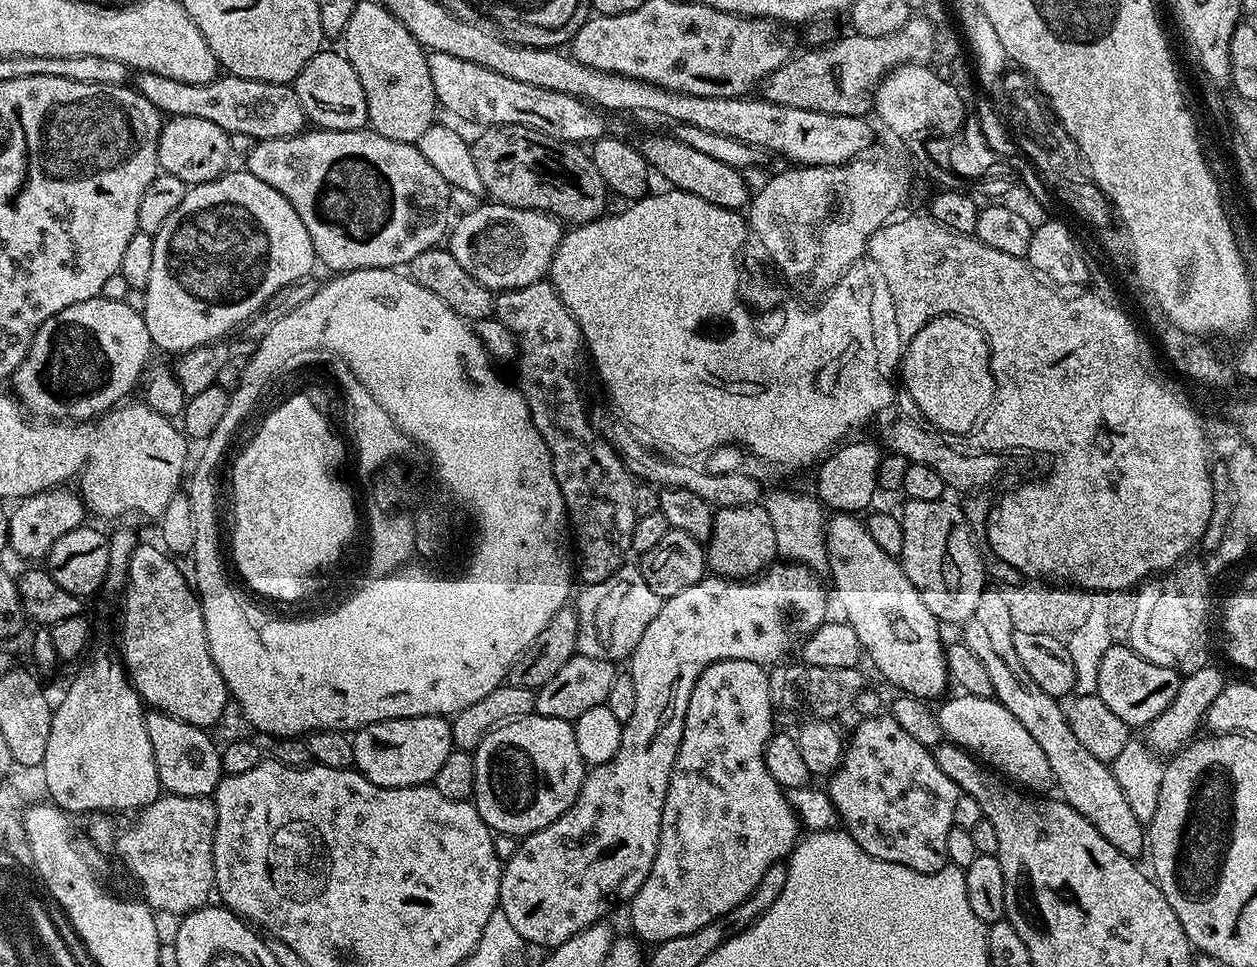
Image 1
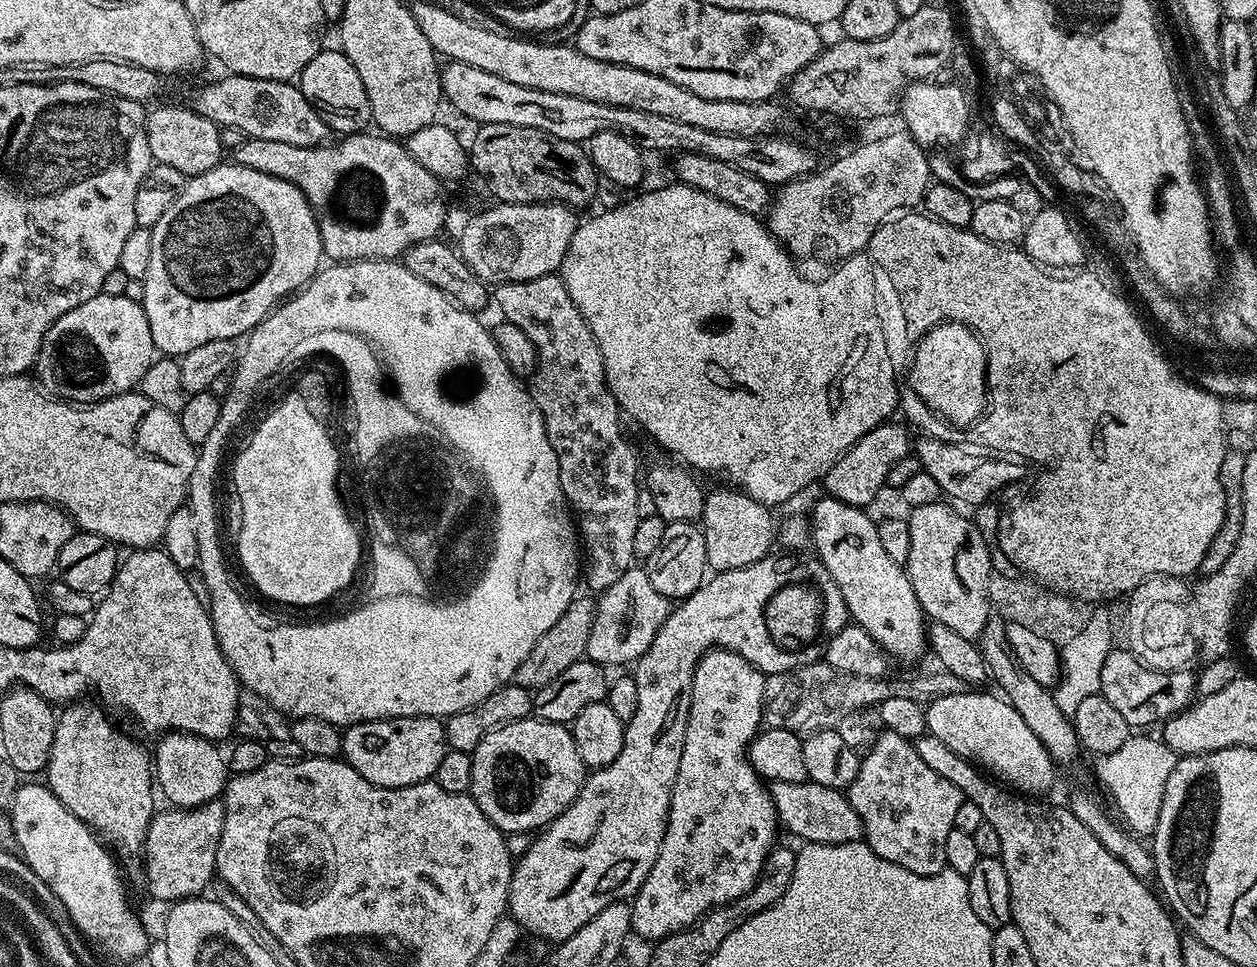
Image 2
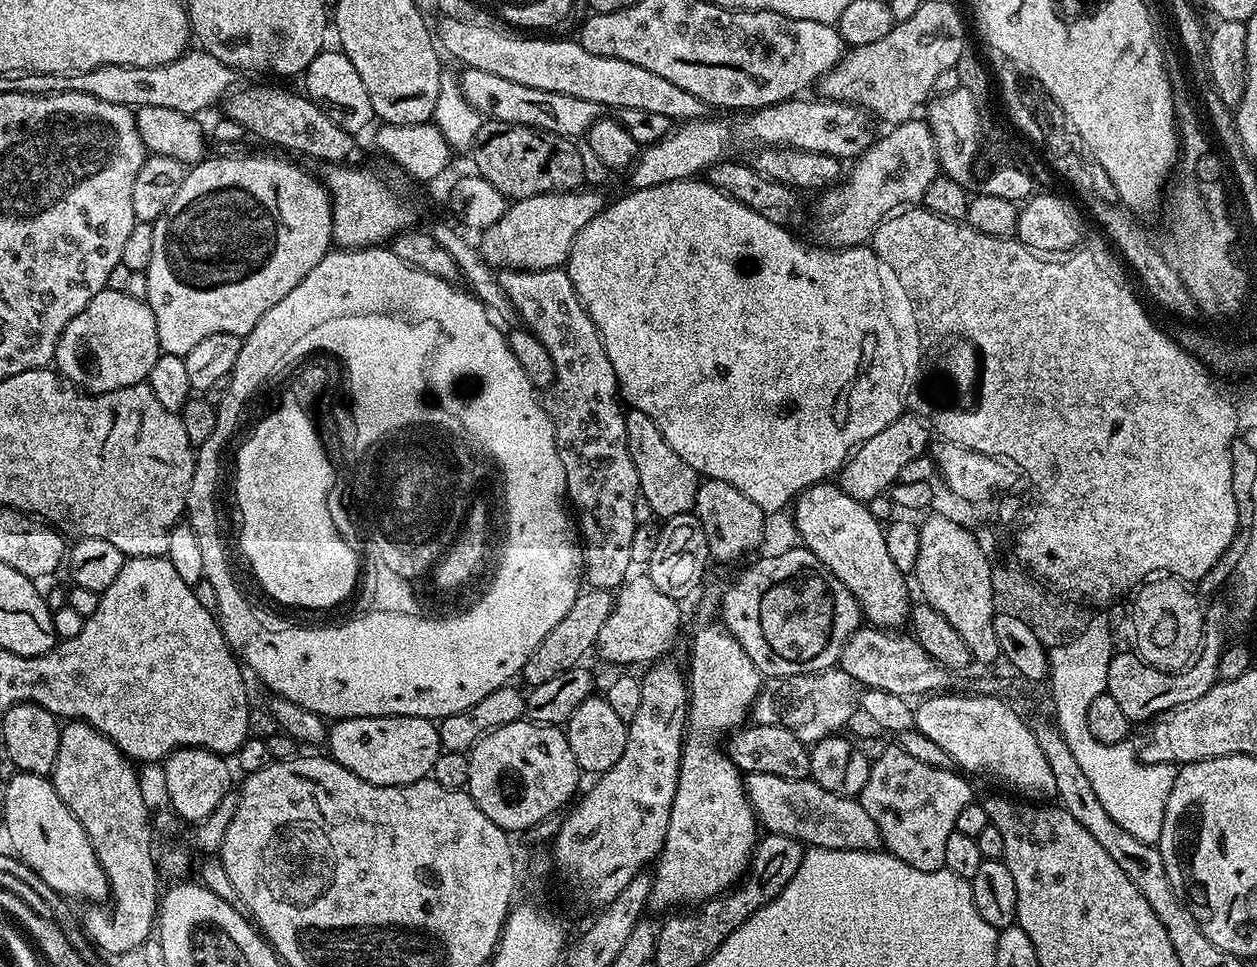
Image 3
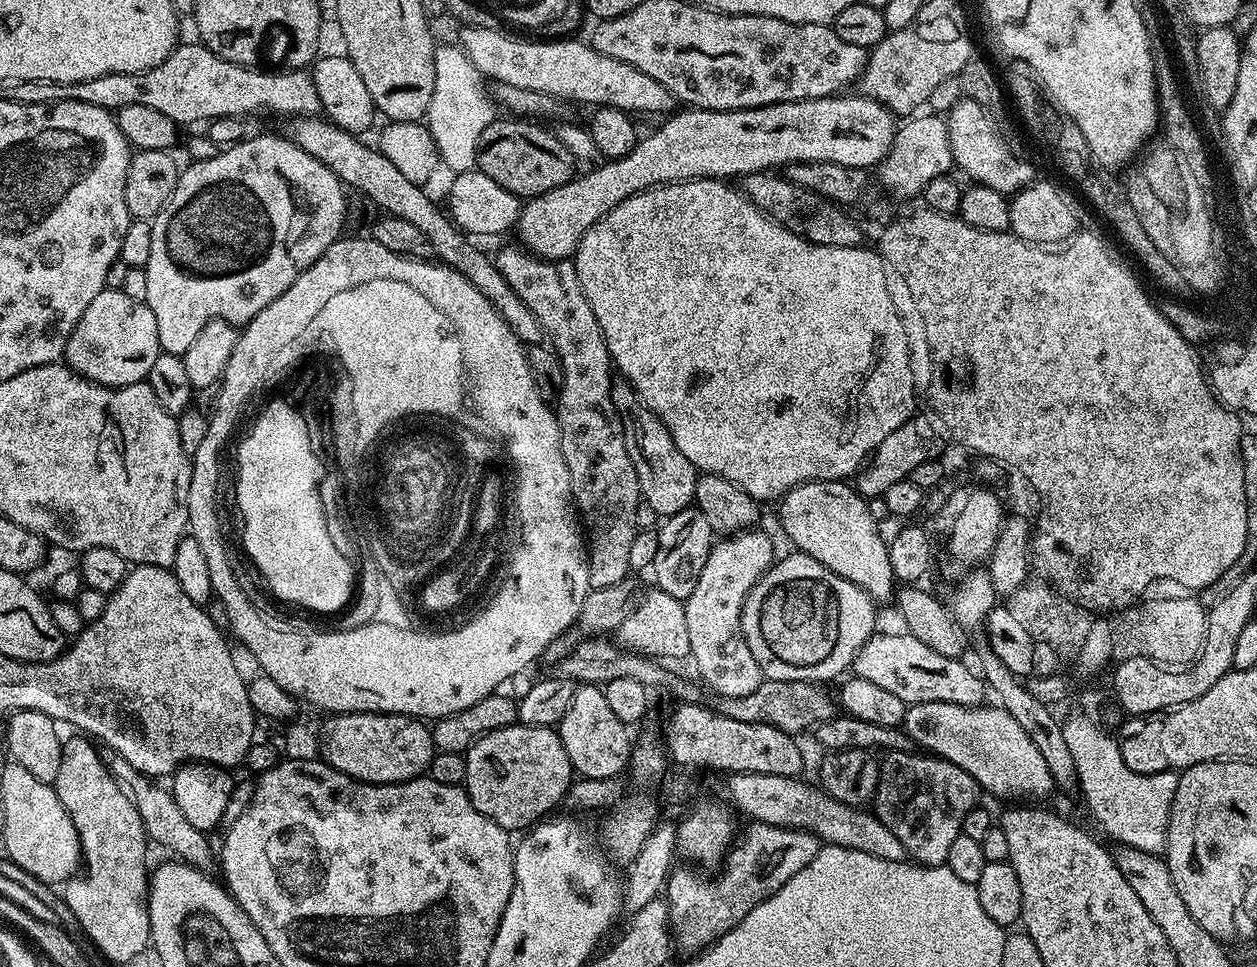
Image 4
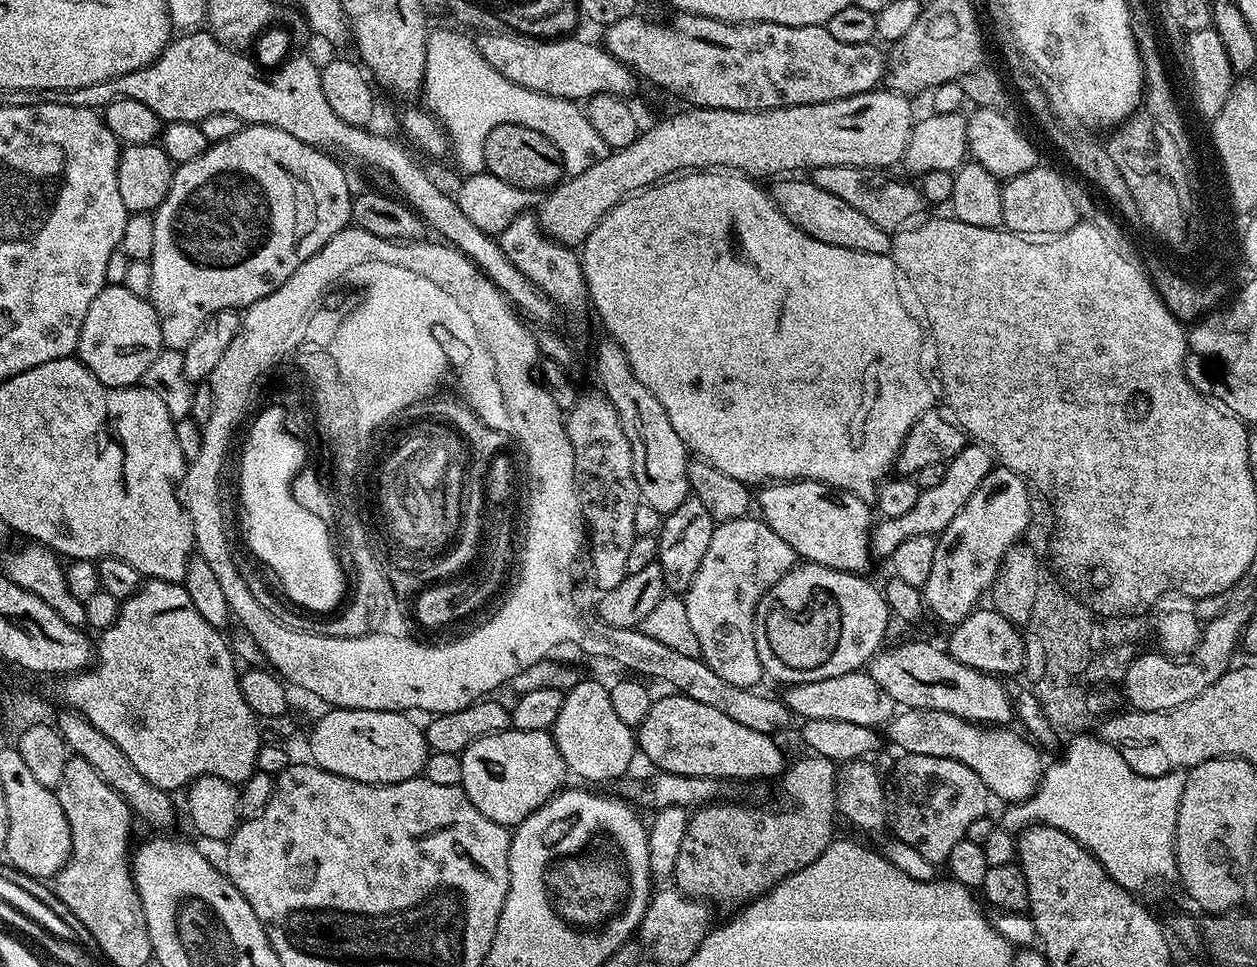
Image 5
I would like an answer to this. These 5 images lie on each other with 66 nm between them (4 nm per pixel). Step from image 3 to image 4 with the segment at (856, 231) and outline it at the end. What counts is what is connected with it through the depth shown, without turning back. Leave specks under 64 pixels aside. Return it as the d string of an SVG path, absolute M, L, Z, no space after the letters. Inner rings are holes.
M924 114L913 115L897 127L892 149L878 165L881 186L900 196L919 197L932 179L949 175L954 168L945 117L920 115Z

